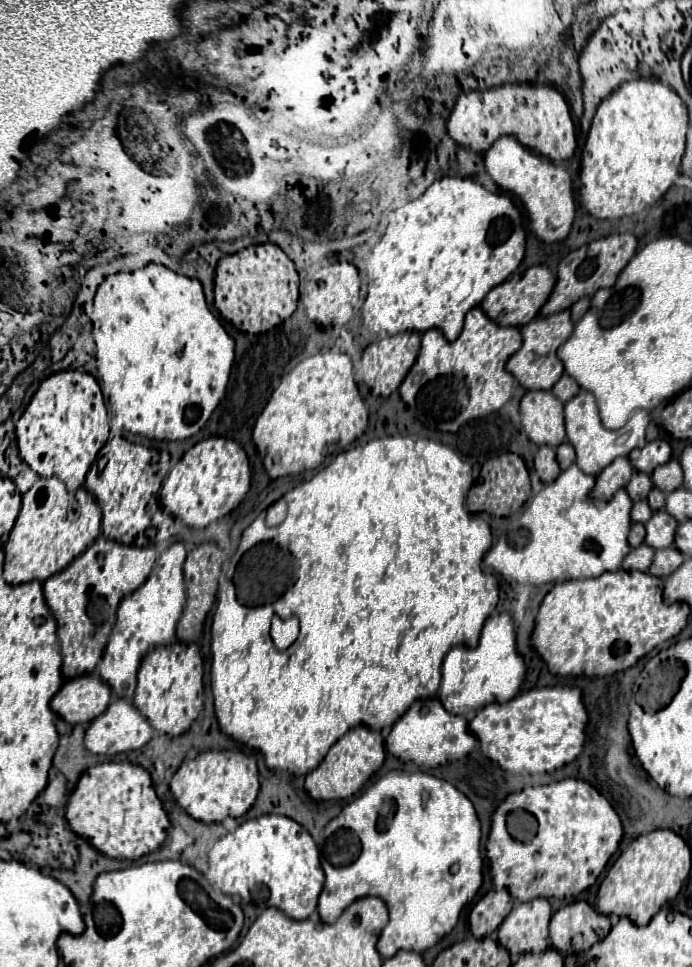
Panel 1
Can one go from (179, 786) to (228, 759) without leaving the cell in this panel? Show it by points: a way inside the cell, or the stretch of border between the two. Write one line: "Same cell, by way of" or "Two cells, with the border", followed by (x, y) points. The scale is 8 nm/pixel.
Same cell, by way of (199, 778), (201, 767)

